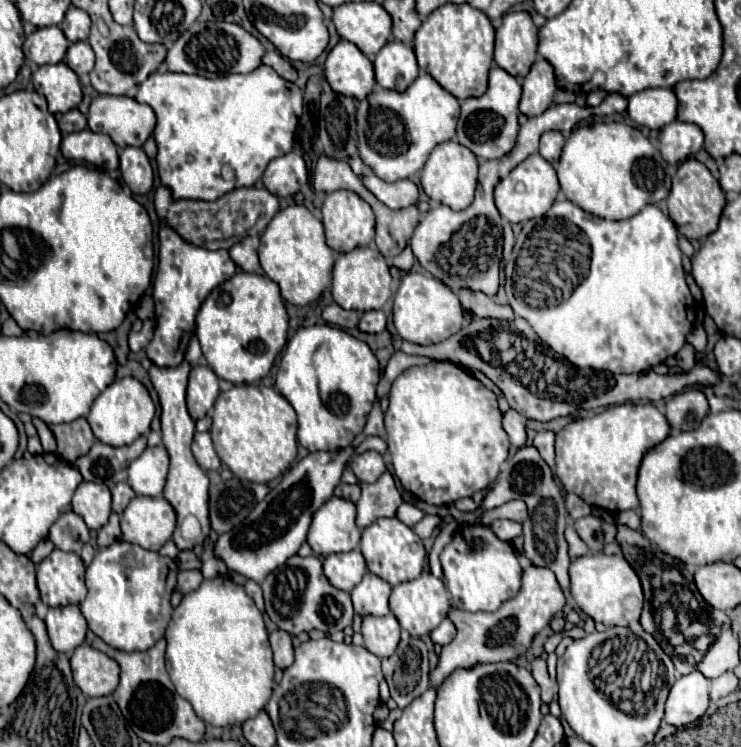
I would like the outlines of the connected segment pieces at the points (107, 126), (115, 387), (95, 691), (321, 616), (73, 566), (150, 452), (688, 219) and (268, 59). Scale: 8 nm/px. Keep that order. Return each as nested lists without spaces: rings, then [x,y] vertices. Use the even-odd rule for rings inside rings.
[[[97,96],[89,106],[89,128],[93,132],[105,132],[119,148],[143,146],[155,128],[155,112],[147,104],[139,104],[127,96]]]
[[[121,378],[97,396],[87,420],[97,440],[105,444],[113,444],[113,446],[125,446],[125,444],[131,444],[137,436],[149,432],[149,424],[153,416],[155,416],[155,404],[147,388],[135,378]]]
[[[89,644],[75,648],[71,668],[75,684],[85,696],[109,696],[119,684],[119,664]]]
[[[291,556],[281,568],[273,570],[261,582],[261,588],[269,618],[277,624],[277,628],[289,632],[291,636],[309,630],[321,630],[325,634],[331,634],[335,630],[343,630],[353,624],[355,612],[349,592],[343,592],[329,584],[329,580],[323,574],[321,560],[317,556],[309,558]]]
[[[53,550],[37,568],[37,584],[47,606],[79,604],[87,596],[85,564],[75,552]]]
[[[147,446],[139,458],[127,468],[127,484],[139,496],[161,496],[169,468],[169,456],[165,446]]]
[[[689,158],[679,166],[677,174],[673,176],[673,188],[669,192],[667,206],[669,206],[669,218],[673,220],[677,230],[689,240],[699,240],[715,232],[719,216],[725,206],[725,194],[719,182],[713,178],[713,174],[705,168],[705,164],[701,164],[695,158]]]
[[[265,52],[263,54],[263,62],[267,64],[267,66],[271,66],[281,78],[285,78],[285,80],[297,80],[297,72],[295,72],[295,68],[289,64],[289,60],[285,60],[279,52]]]

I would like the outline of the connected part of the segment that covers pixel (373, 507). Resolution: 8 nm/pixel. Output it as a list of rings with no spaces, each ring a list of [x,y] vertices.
[[[385,472],[375,484],[359,484],[363,494],[357,502],[357,526],[367,528],[373,520],[387,516],[393,518],[401,500],[401,494],[395,488],[393,476]]]

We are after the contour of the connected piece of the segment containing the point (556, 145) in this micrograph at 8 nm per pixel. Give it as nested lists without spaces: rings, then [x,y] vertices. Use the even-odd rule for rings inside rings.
[[[545,132],[541,136],[541,144],[539,144],[539,154],[549,160],[553,166],[557,166],[559,158],[561,158],[561,152],[563,152],[563,144],[565,144],[565,138],[561,132]]]

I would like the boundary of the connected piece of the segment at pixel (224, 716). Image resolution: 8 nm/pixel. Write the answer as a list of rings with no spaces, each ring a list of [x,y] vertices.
[[[229,578],[203,580],[201,586],[185,594],[181,604],[173,610],[171,622],[165,632],[165,640],[165,660],[171,682],[177,694],[193,706],[195,714],[203,722],[211,726],[233,726],[257,716],[257,712],[263,710],[273,690],[273,652],[269,646],[263,616],[255,602],[247,596],[243,586],[231,582]]]

